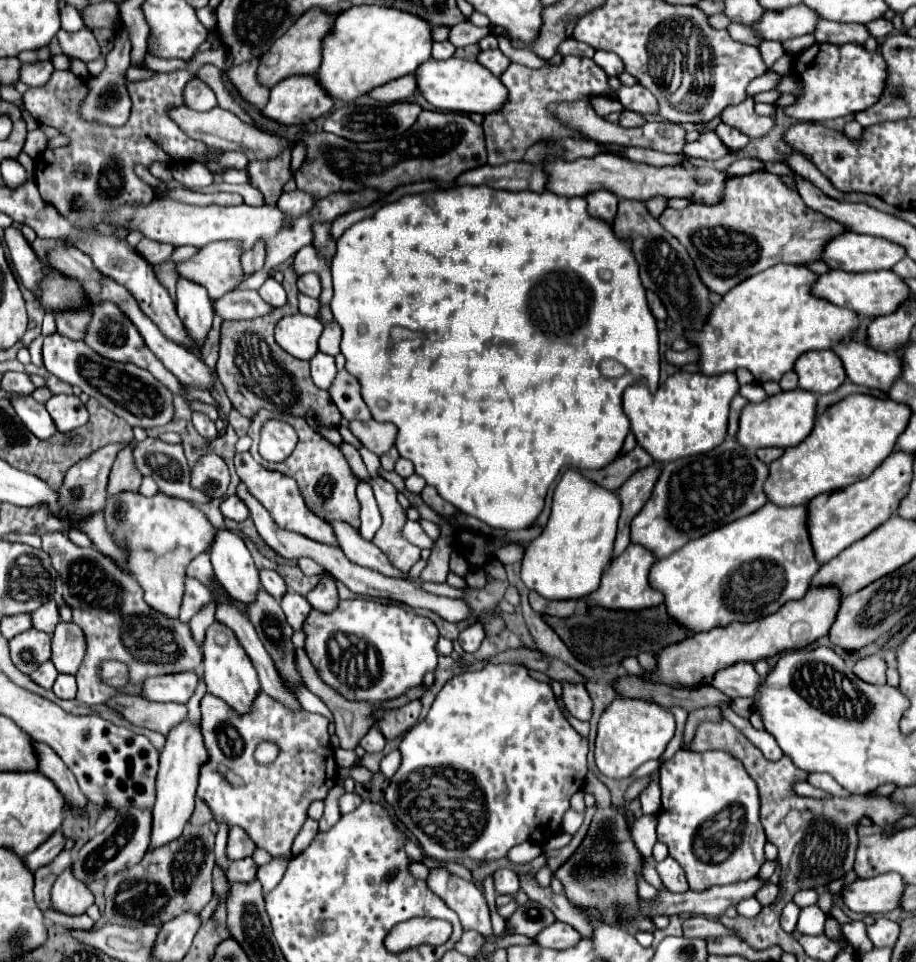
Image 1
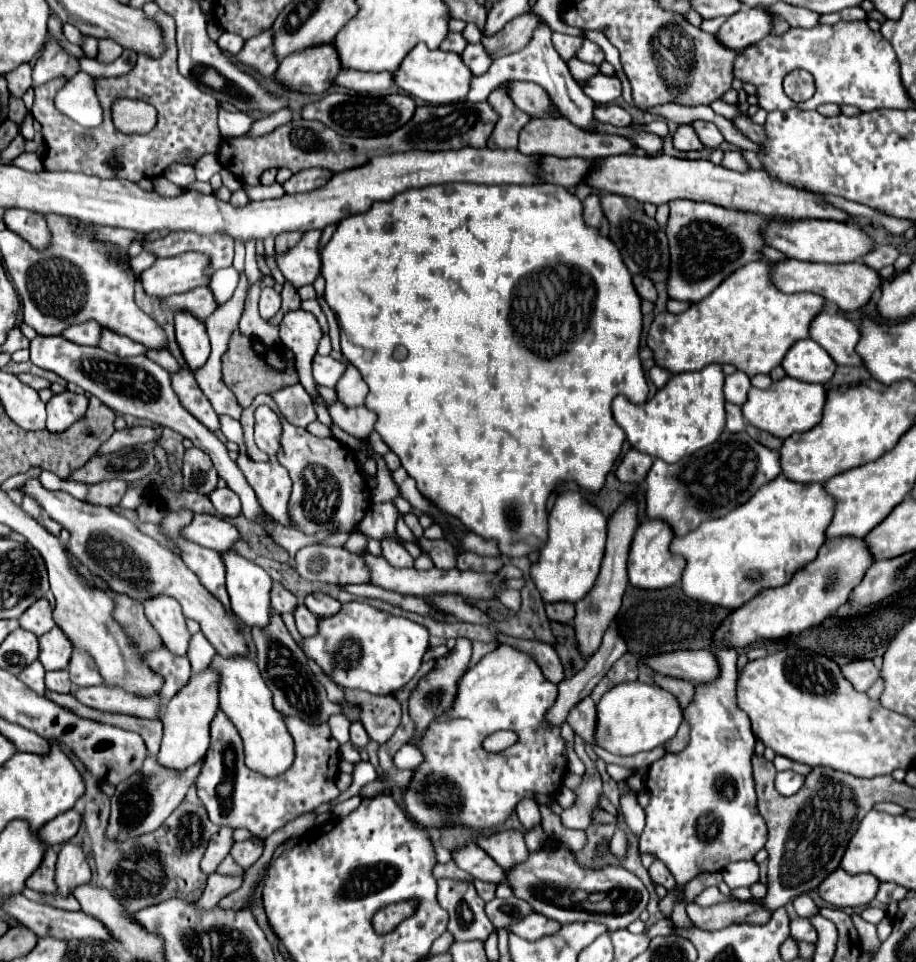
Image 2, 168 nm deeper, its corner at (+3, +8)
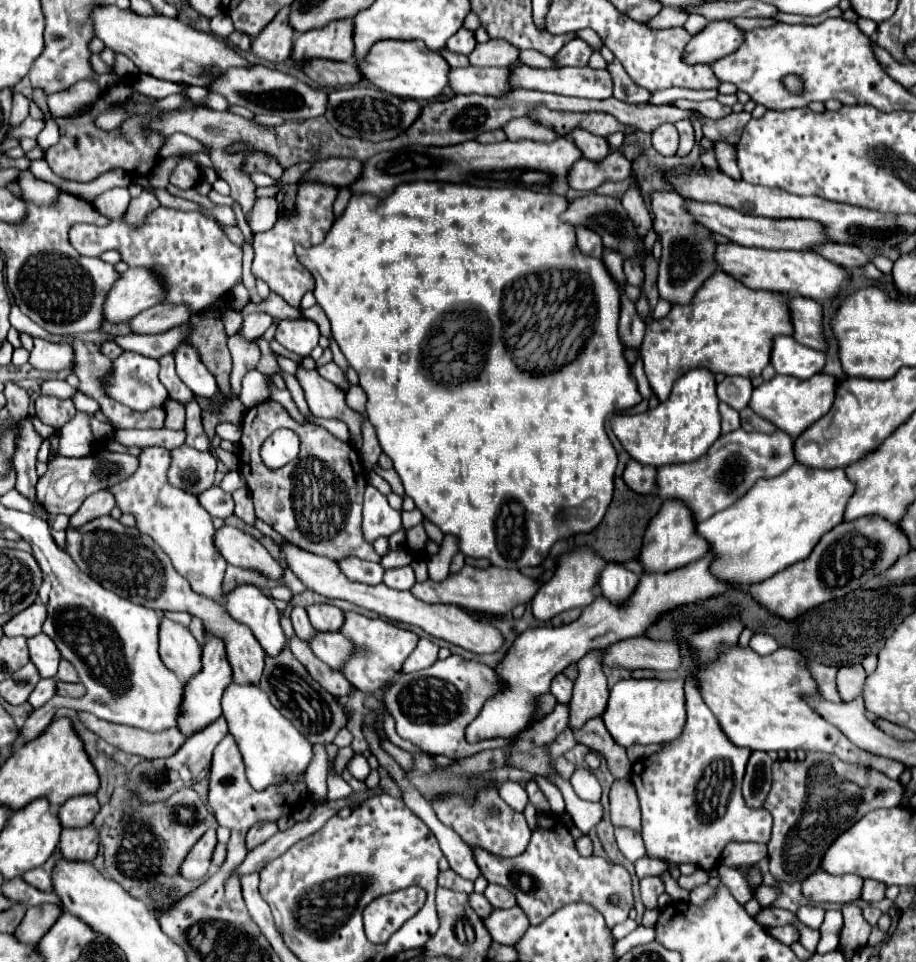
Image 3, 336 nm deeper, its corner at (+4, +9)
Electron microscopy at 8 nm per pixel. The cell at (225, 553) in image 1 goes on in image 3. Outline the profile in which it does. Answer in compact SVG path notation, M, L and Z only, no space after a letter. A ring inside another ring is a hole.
M252 585L236 587L226 597L226 611L234 621L246 625L270 657L278 657L286 649L286 635L280 627L280 613L272 599Z

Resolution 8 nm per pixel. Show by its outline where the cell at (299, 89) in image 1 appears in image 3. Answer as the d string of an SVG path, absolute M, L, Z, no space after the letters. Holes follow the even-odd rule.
M352 19L332 21L320 29L312 29L302 33L294 41L292 59L306 61L306 59L334 59L346 61L354 53L354 39L352 39Z

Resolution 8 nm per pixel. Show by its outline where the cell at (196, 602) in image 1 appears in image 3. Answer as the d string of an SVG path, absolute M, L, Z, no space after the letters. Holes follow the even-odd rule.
M110 515L98 517L96 521L90 521L80 529L68 529L66 533L70 557L86 575L104 585L104 589L110 589L116 595L154 611L188 611L190 615L200 617L204 627L208 629L208 635L224 639L228 661L234 671L234 681L238 685L260 683L266 653L256 641L256 637L252 637L252 631L244 625L236 625L236 621L228 617L228 611L220 607L216 601L192 593L188 581L184 581L176 573L176 569L172 569L168 555L164 555L164 551L152 541L152 537L142 535L136 527L124 527Z

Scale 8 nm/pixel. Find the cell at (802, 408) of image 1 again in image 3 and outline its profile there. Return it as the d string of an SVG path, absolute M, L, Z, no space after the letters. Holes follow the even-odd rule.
M816 373L814 377L802 381L790 375L776 375L770 381L762 383L752 391L750 407L764 419L772 421L780 431L786 431L790 437L798 437L804 429L816 423L828 413L834 403L838 381L828 373Z

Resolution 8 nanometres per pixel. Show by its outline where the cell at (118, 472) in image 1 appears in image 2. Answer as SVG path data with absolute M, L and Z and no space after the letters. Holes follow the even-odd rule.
M103 480L103 482L97 482L97 484L93 484L89 488L87 500L91 504L113 506L113 504L121 502L125 490L127 490L127 482L125 480Z

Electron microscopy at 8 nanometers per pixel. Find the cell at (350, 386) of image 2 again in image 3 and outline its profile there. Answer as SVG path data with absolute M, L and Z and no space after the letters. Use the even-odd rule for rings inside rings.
M350 387L348 393L346 393L346 403L350 409L358 411L358 413L364 413L364 407L366 407L366 393L362 391L362 387Z

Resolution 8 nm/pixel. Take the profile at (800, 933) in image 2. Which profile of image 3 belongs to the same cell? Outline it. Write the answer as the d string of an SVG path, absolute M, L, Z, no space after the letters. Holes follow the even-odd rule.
M784 925L784 927L768 927L766 931L768 931L770 937L774 937L776 941L780 941L784 945L792 945L794 941L798 941L798 933L790 925Z

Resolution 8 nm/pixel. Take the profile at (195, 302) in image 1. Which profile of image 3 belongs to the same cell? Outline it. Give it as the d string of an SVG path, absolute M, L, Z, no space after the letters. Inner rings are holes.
M180 345L174 351L176 357L176 371L180 379L190 387L190 391L196 397L212 397L218 391L214 375L200 365L200 357L196 357L196 349L190 349L190 345Z

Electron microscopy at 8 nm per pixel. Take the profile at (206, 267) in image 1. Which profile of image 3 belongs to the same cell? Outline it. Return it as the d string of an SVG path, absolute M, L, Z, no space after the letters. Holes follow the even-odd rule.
M128 269L108 291L102 315L108 323L124 323L156 303L160 303L160 281L148 269Z

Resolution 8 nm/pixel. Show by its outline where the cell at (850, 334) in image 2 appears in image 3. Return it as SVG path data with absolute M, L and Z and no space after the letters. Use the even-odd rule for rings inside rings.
M788 295L788 309L790 309L790 319L792 319L792 337L808 345L812 349L824 351L826 343L822 337L822 307L820 303L800 297L800 295Z

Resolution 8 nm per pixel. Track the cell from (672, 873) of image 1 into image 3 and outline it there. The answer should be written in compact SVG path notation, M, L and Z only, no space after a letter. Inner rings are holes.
M660 877L640 879L640 895L646 909L658 909L658 897L664 893L664 883Z

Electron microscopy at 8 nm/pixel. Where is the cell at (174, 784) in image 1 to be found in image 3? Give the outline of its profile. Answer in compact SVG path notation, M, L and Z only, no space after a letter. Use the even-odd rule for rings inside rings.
M208 637L202 651L202 671L196 677L192 677L192 681L186 683L186 689L184 689L186 709L184 709L184 717L180 717L180 731L186 737L196 733L196 729L202 729L204 725L210 725L216 717L222 715L220 701L230 683L232 683L232 667L228 665L228 659L226 659L224 641L218 637Z

